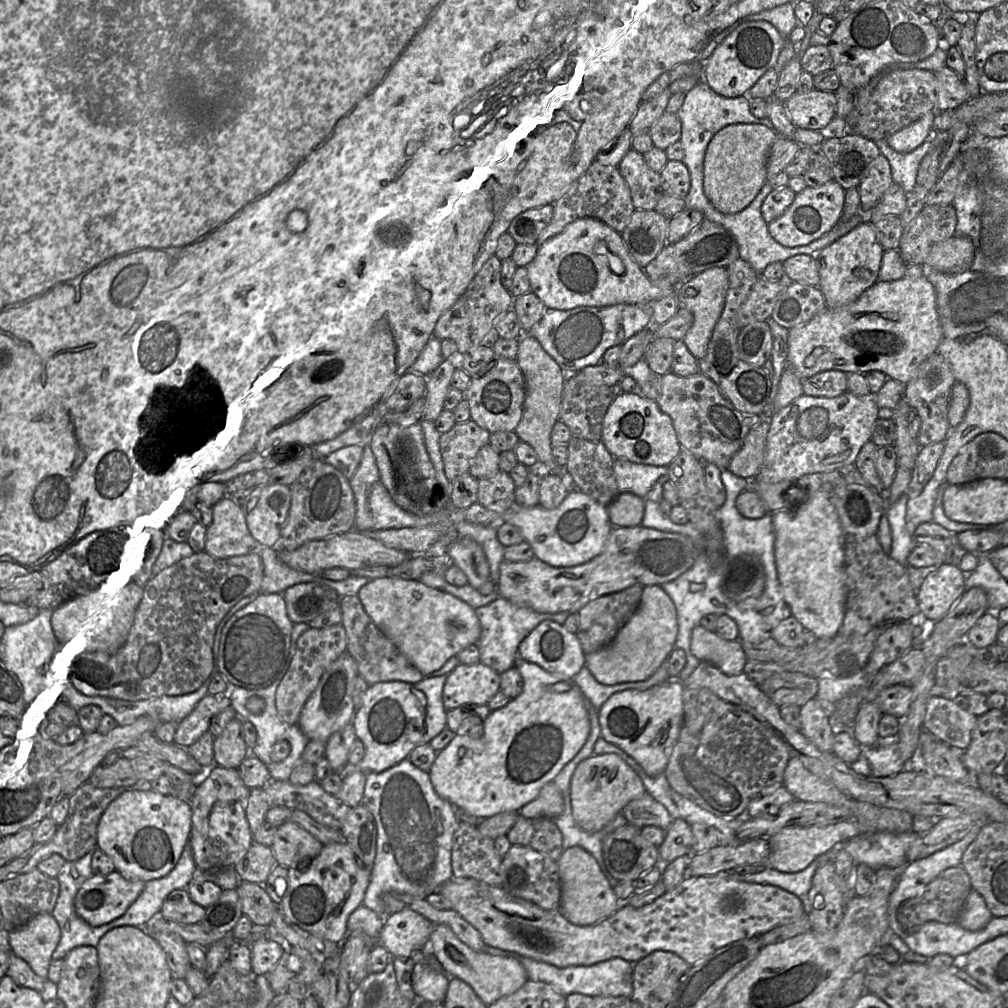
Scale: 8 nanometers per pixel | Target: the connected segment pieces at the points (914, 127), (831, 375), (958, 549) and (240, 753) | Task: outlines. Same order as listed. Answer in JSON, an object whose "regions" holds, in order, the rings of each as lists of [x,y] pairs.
{"regions":[[[[929,111],[912,124],[886,138],[888,145],[897,152],[909,153],[920,146],[928,137],[933,119],[938,111]]],[[[828,370],[803,380],[803,394],[832,398],[847,391],[847,374],[840,370]]],[[[935,522],[920,524],[913,538],[917,543],[926,543],[940,554],[940,563],[958,566],[967,551],[960,545],[957,533],[949,531]]],[[[232,719],[213,742],[214,763],[223,768],[237,769],[250,754],[244,741],[241,719]]]]}

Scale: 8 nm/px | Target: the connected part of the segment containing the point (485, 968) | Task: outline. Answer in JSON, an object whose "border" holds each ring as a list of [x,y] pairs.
{"border":[[[446,924],[434,926],[430,935],[429,949],[446,974],[470,985],[487,1006],[504,996],[513,994],[529,980],[527,971],[515,958],[474,951],[464,944]]]}

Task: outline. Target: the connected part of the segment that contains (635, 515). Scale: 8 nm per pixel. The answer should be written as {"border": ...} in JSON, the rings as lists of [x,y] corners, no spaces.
{"border":[[[619,493],[608,505],[608,516],[613,527],[634,527],[642,523],[645,500],[633,493]]]}

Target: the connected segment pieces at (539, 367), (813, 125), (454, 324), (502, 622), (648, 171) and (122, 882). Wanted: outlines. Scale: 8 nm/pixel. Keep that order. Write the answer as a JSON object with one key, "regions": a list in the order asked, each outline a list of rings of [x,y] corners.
{"regions":[[[[522,333],[518,339],[516,362],[525,379],[525,400],[521,419],[514,432],[520,441],[529,444],[536,452],[538,460],[549,471],[549,474],[559,475],[567,482],[569,490],[576,489],[569,480],[569,475],[560,467],[552,454],[551,432],[554,424],[559,421],[560,404],[566,373],[555,360],[543,349],[537,339],[529,334]]],[[[813,88],[805,93],[796,92],[784,103],[797,128],[822,130],[835,116],[836,97],[832,91]]],[[[493,254],[474,275],[455,303],[440,315],[432,336],[439,340],[452,340],[460,354],[480,345],[483,338],[492,330],[494,319],[512,308],[514,298],[502,285],[500,270],[501,261]]],[[[498,597],[488,605],[475,609],[481,627],[477,647],[480,653],[480,662],[499,674],[512,668],[518,656],[520,643],[542,621],[551,620],[563,625],[572,612],[540,613],[527,606],[514,604],[502,597]]],[[[627,151],[618,168],[630,188],[635,209],[654,210],[663,195],[660,174],[653,171],[641,153]]],[[[119,872],[93,875],[75,897],[75,911],[90,926],[98,927],[121,917],[145,887],[141,880],[127,880]]]]}

